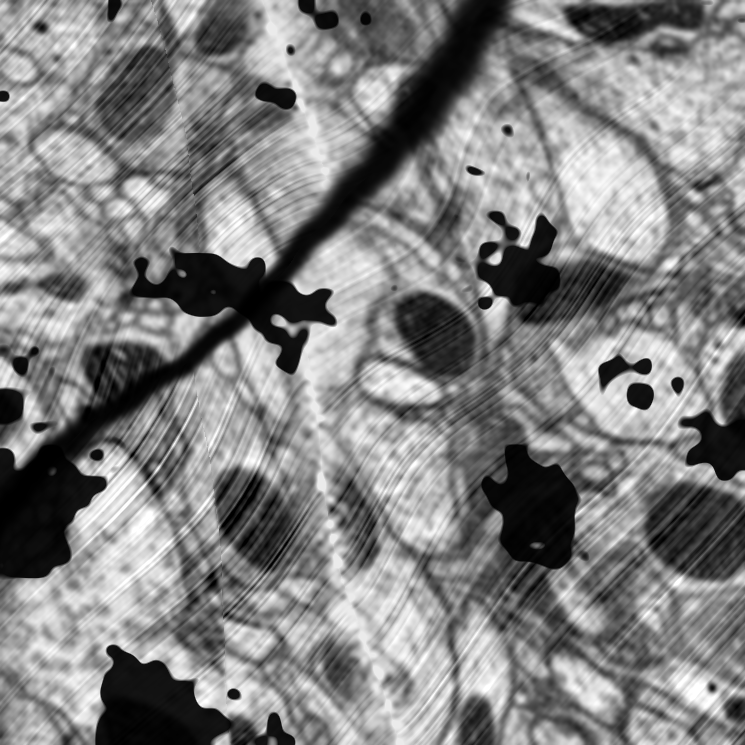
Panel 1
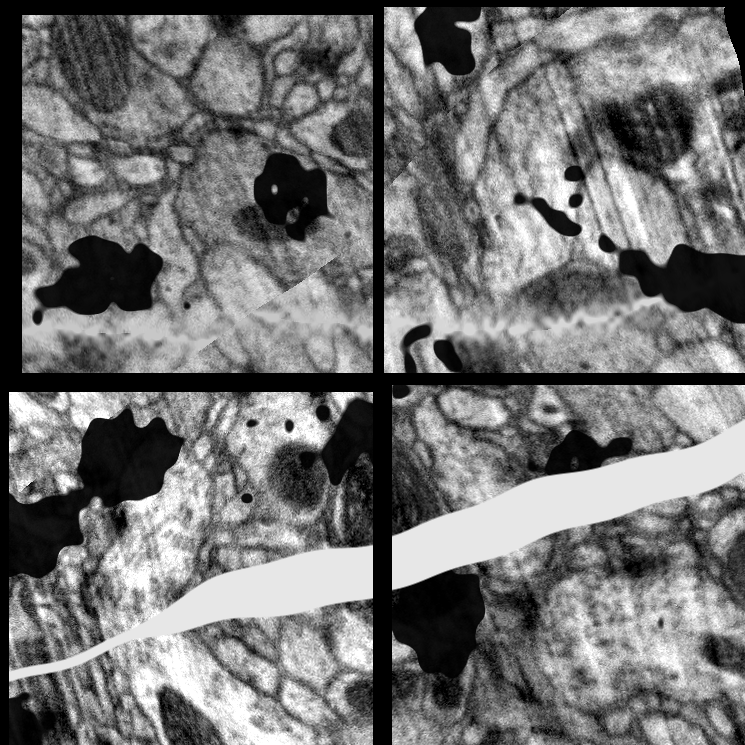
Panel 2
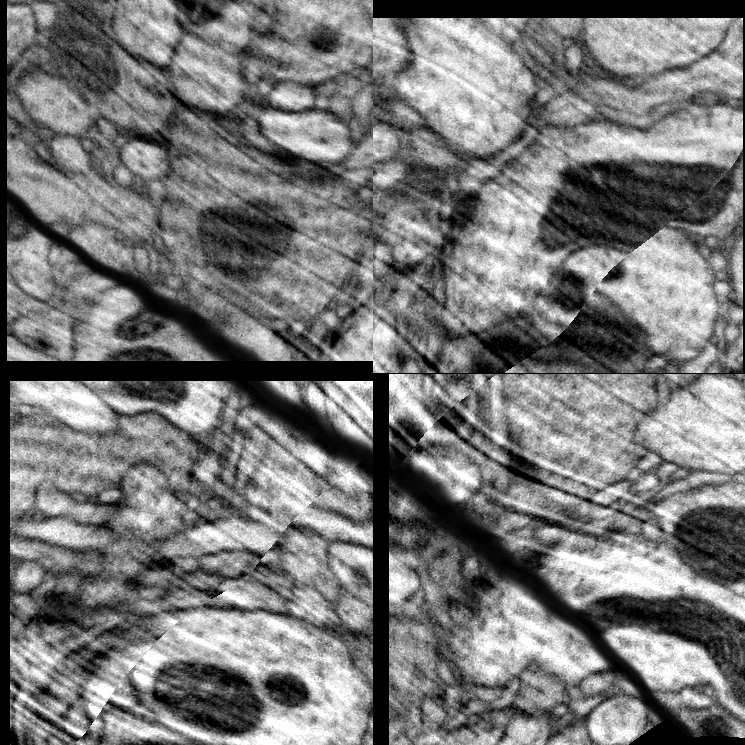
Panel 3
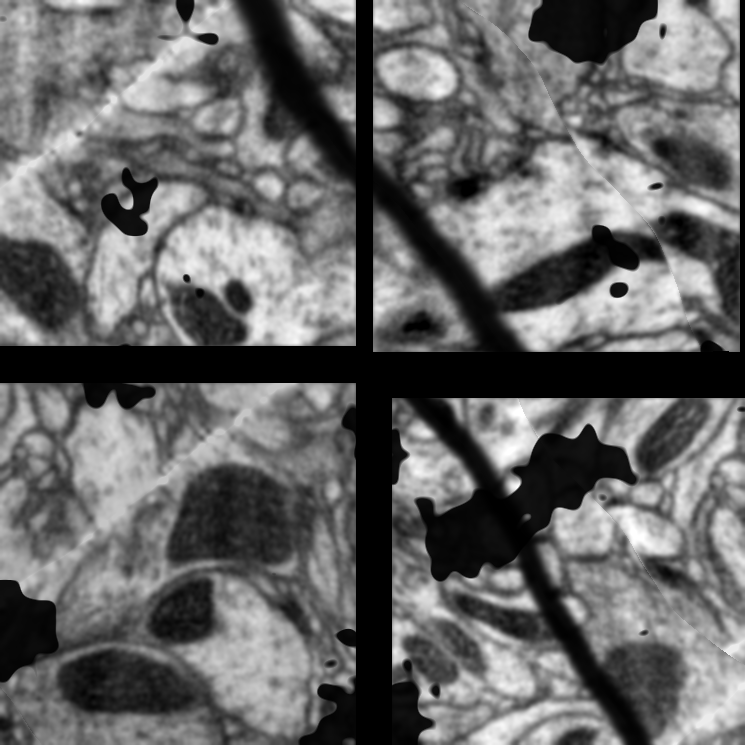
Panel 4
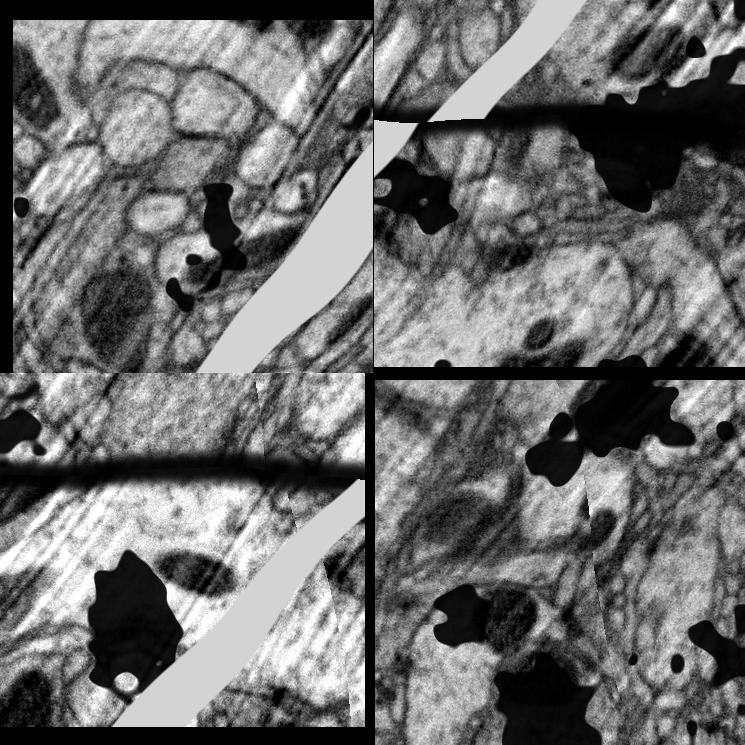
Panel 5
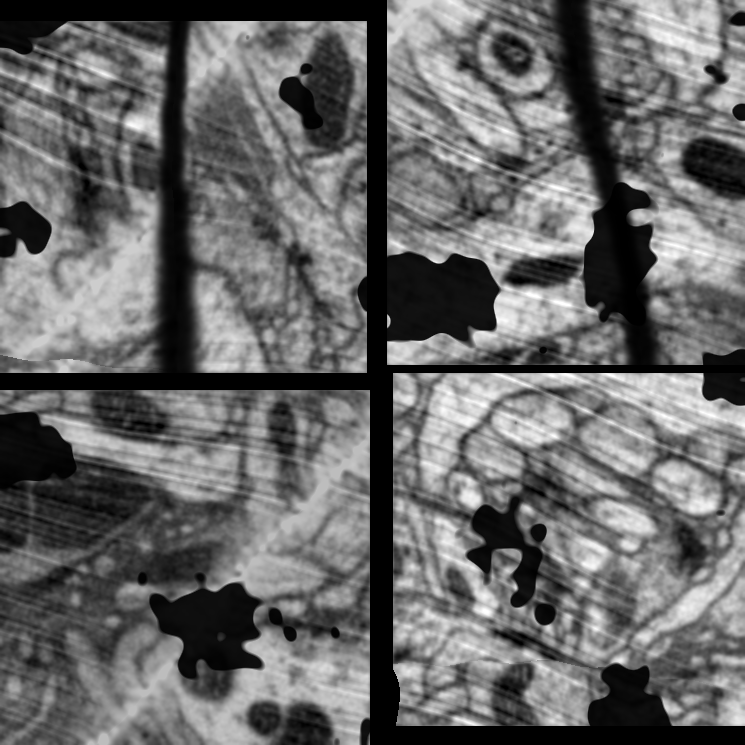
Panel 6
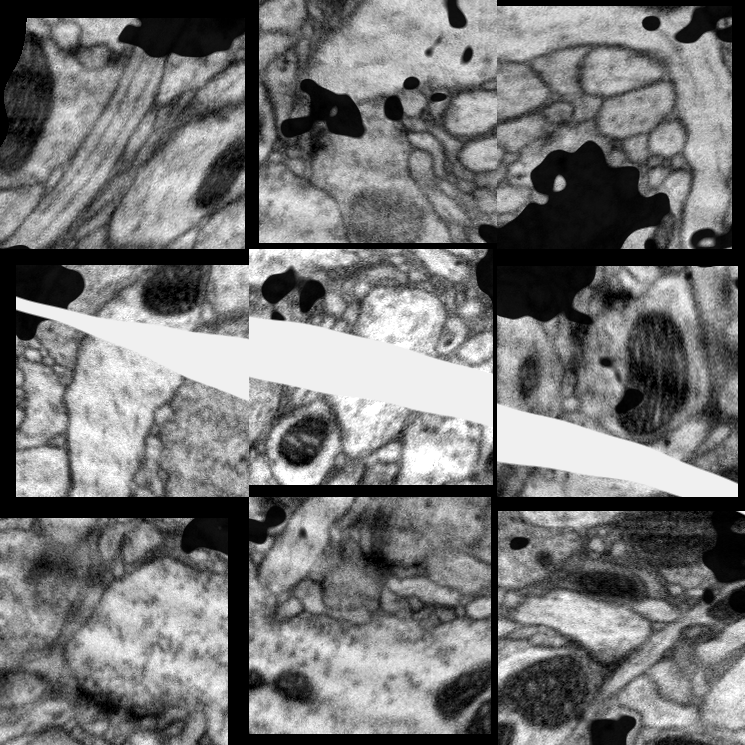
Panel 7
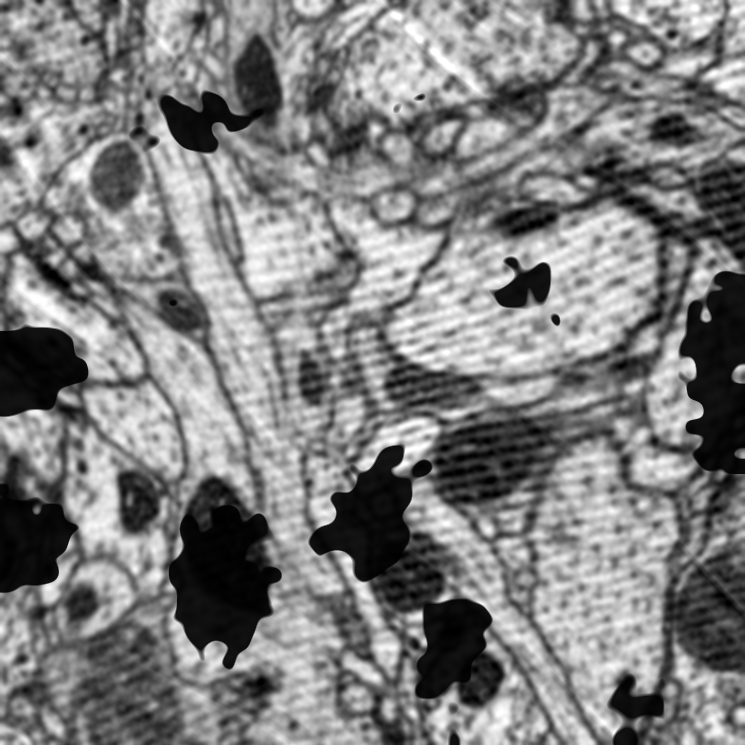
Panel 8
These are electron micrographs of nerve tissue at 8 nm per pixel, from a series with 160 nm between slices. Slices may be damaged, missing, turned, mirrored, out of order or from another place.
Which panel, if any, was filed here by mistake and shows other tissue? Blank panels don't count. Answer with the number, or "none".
8

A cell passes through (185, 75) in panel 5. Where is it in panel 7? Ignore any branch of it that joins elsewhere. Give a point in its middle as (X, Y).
(608, 72)

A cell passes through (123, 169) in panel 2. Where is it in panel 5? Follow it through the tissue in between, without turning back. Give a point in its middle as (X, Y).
(154, 211)

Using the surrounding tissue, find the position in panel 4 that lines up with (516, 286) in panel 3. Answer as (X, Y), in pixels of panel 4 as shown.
(119, 615)

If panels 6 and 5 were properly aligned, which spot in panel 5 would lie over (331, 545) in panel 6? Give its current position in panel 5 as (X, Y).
(489, 159)

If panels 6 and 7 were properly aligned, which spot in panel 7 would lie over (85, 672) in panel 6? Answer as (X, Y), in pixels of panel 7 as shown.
(667, 666)

